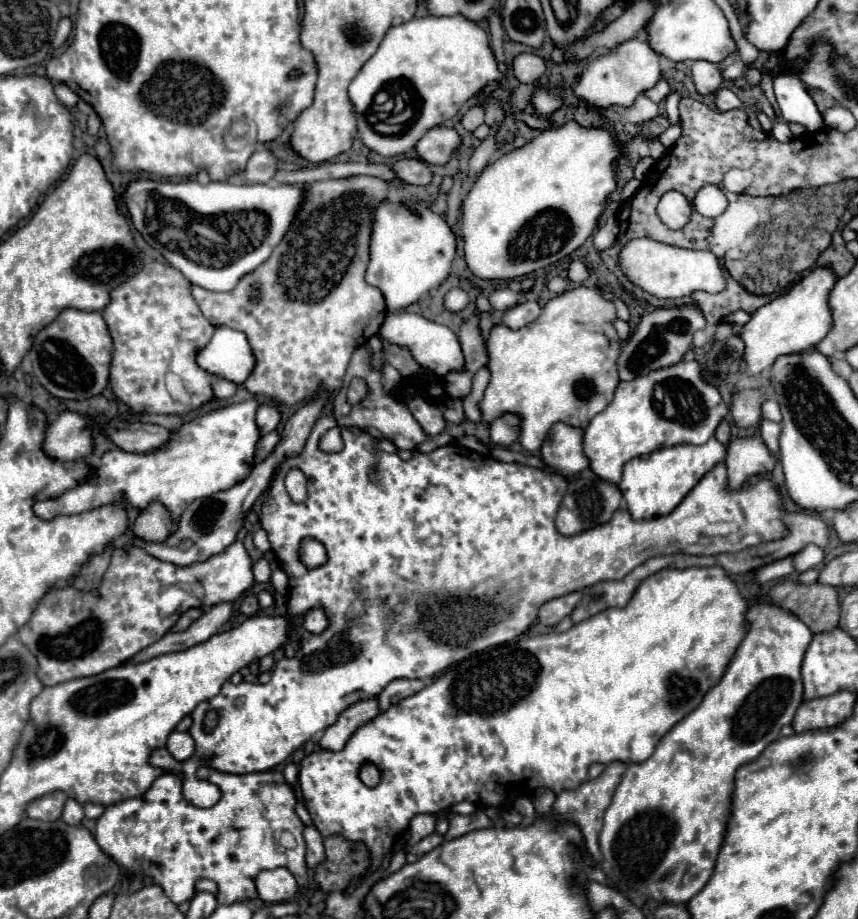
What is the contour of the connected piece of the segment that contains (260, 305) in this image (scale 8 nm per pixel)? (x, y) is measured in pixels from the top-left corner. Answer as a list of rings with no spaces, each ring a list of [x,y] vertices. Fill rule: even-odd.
[[[352,176],[306,184],[304,188],[306,202],[284,236],[286,240],[274,248],[264,264],[246,274],[234,290],[212,292],[194,284],[190,286],[196,304],[212,326],[228,326],[248,336],[256,356],[256,368],[244,382],[244,388],[254,396],[266,396],[284,406],[314,400],[320,390],[326,390],[328,394],[338,390],[352,352],[366,344],[368,336],[374,336],[386,318],[382,292],[364,280],[372,212],[376,204],[386,198],[386,182],[374,176]],[[252,290],[260,290],[258,300],[252,296]]]

